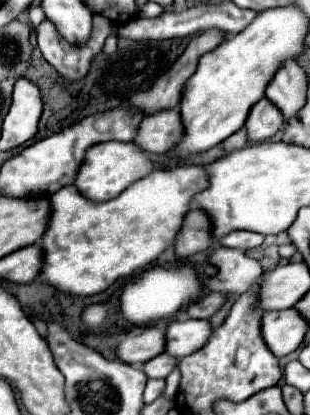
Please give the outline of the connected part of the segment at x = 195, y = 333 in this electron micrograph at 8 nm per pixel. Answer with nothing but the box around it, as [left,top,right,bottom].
[164,319,212,359]

